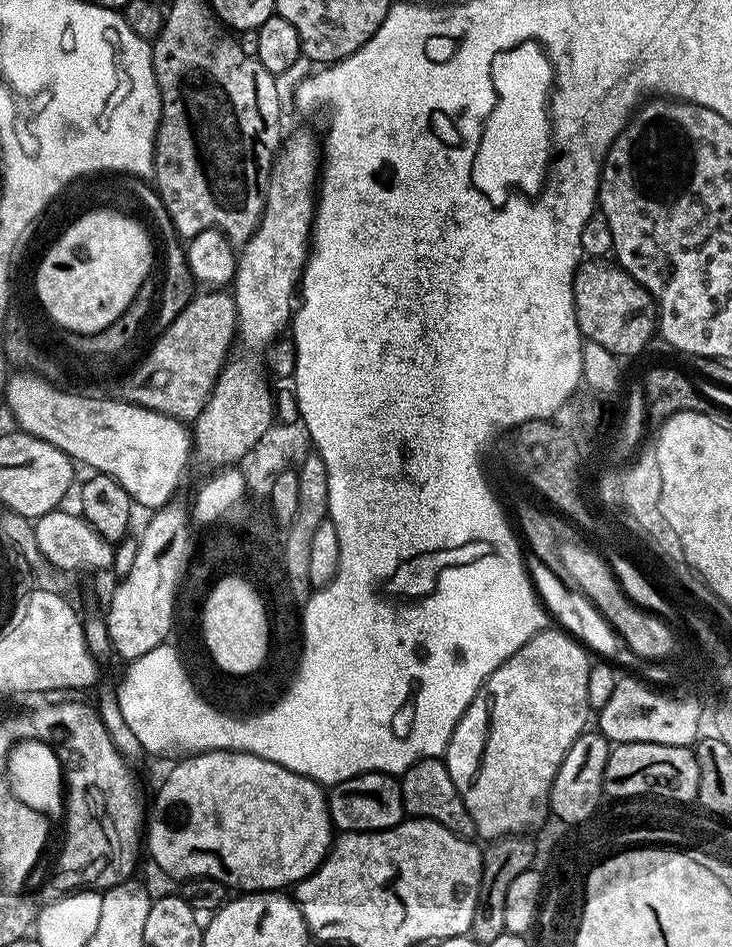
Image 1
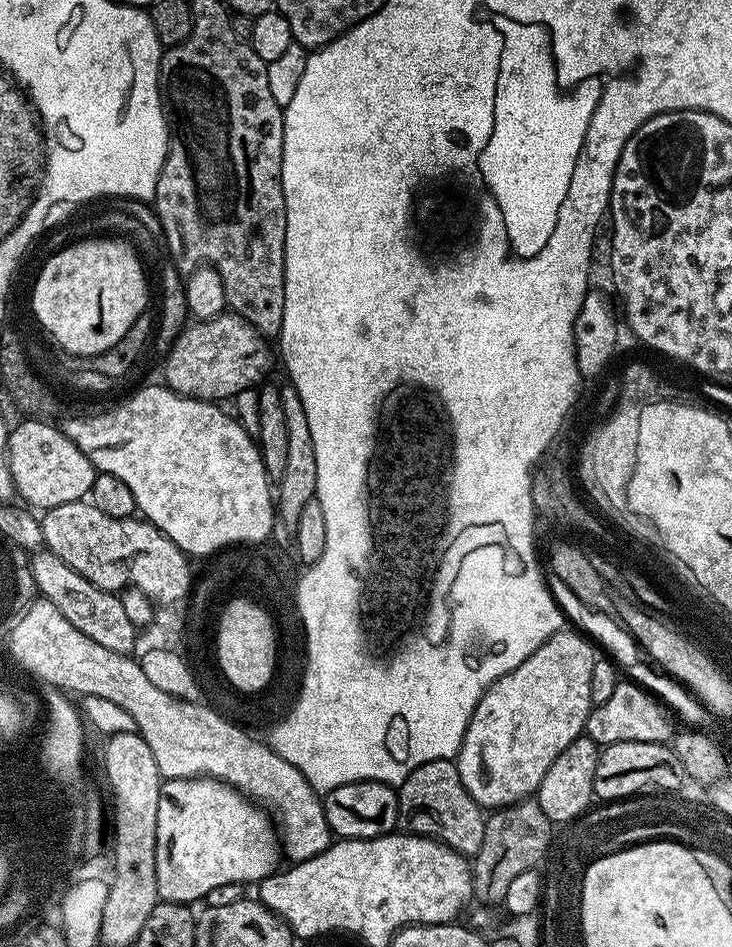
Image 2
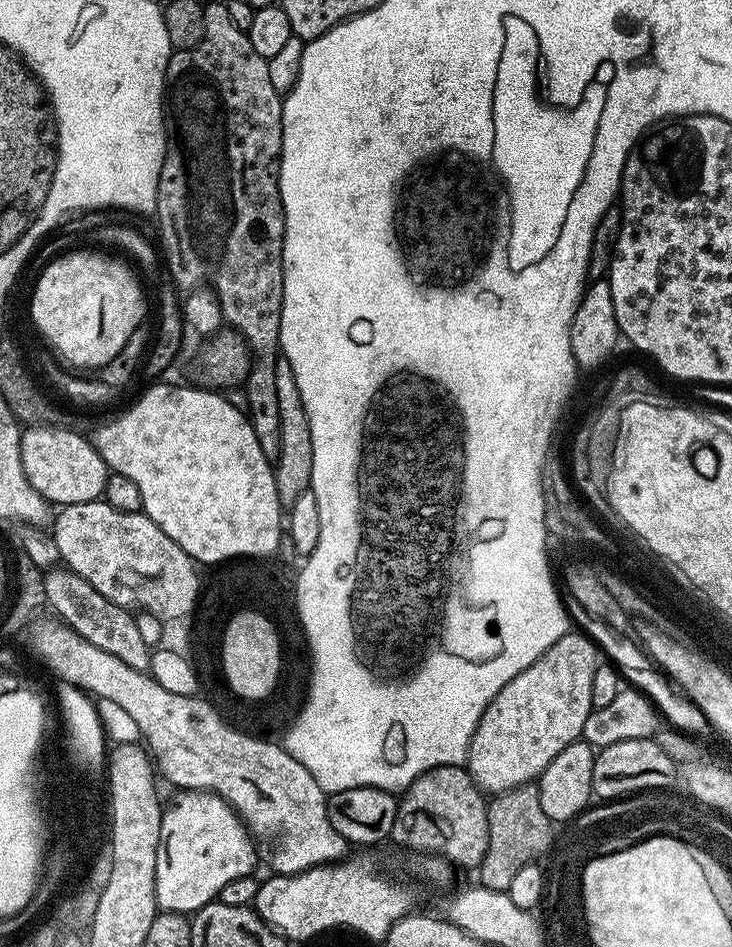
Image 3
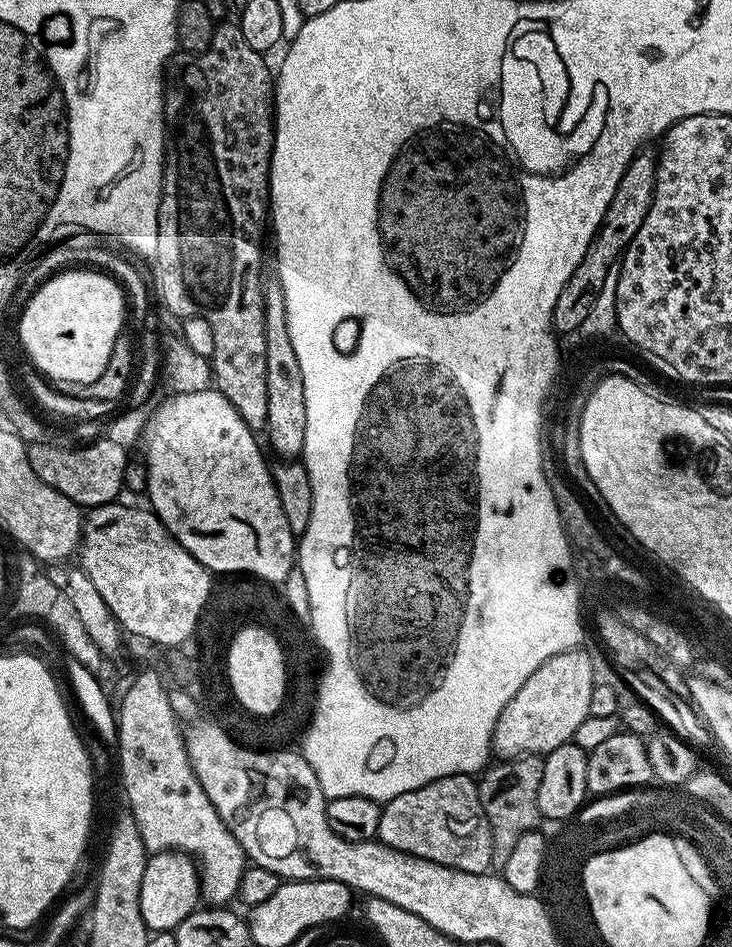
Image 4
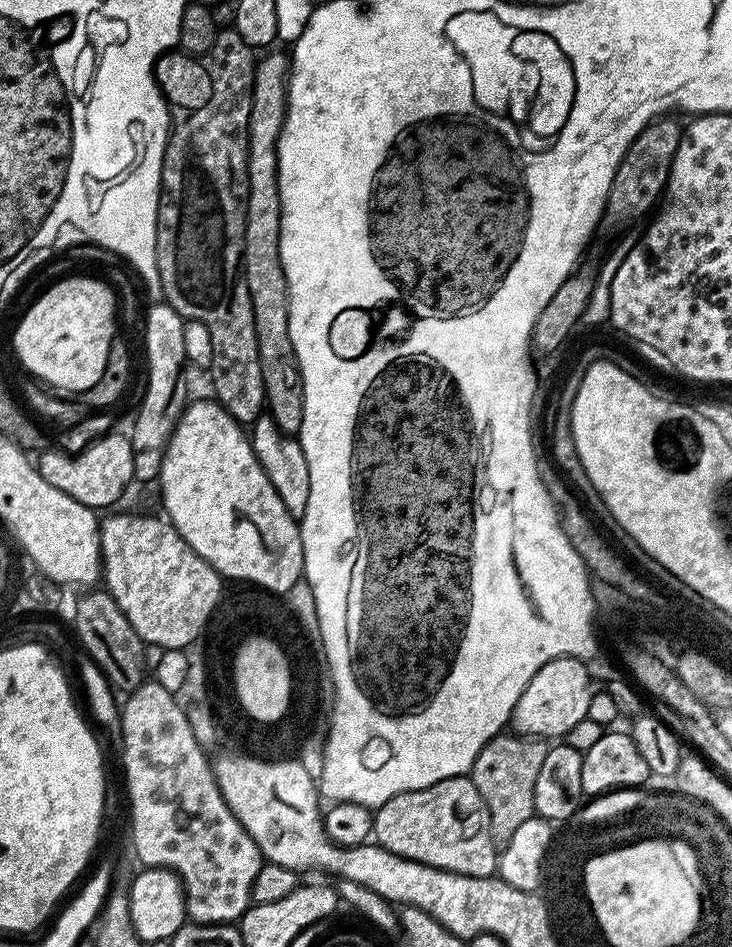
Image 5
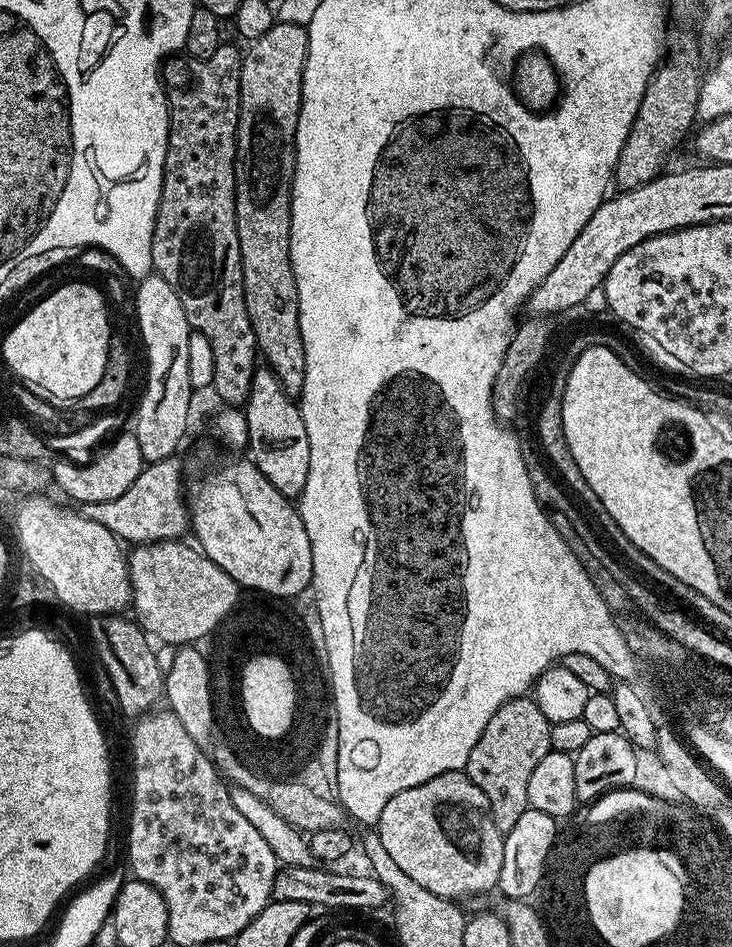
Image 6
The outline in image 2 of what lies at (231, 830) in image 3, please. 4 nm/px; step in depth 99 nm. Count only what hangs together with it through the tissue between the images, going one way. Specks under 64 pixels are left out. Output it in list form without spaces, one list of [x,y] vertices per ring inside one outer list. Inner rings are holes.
[[[165,779],[160,785],[156,823],[156,881],[160,891],[159,899],[172,900],[176,904],[188,904],[192,900],[200,902],[216,886],[227,883],[248,886],[251,880],[259,882],[273,875],[281,867],[280,844],[276,841],[275,830],[268,825],[267,818],[259,810],[240,788],[223,779]]]

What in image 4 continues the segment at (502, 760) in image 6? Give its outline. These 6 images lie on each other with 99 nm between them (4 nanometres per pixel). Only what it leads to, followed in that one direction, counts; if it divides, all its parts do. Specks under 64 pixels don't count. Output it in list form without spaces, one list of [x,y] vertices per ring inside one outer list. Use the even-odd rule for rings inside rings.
[[[538,756],[518,758],[500,764],[498,768],[489,767],[483,773],[484,781],[481,779],[478,784],[482,810],[488,819],[488,827],[492,829],[492,868],[496,870],[504,869],[510,854],[514,854],[514,846],[518,846],[524,836],[535,833],[536,823],[541,823],[538,786],[542,782],[544,769],[543,759]]]

